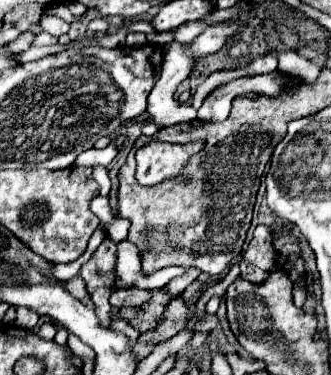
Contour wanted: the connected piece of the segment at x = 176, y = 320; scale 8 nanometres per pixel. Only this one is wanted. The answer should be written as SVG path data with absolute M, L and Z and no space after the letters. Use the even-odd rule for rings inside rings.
M182 297L170 301L166 305L166 311L162 315L162 319L158 321L158 325L152 329L152 332L146 331L139 336L140 341L143 343L153 342L155 345L170 339L172 335L176 335L180 329L186 327L186 321L188 321L188 309L182 301Z

